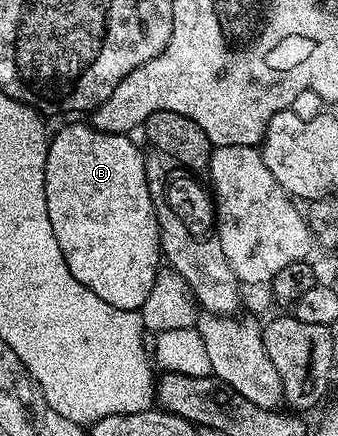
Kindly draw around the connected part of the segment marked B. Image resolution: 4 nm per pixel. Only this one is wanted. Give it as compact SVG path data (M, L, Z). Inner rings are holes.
M89 123L63 126L49 139L45 194L51 231L55 231L55 240L59 242L59 251L63 251L63 259L71 275L75 275L87 291L95 291L103 303L111 307L140 310L162 268L163 258L159 227L147 183L147 157L137 150L133 139L124 133L104 133Z

